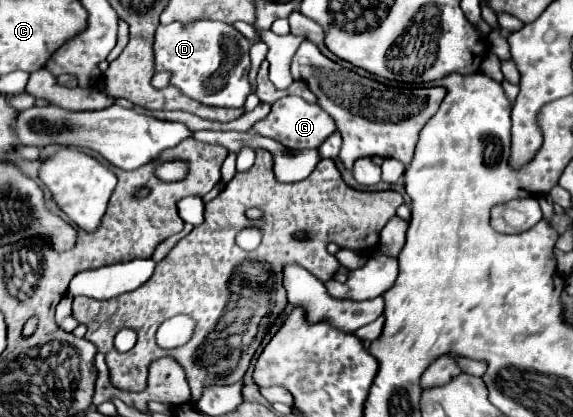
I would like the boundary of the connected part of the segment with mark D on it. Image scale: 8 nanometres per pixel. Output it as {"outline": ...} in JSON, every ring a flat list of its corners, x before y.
{"outline":[[193,20,189,24,171,22,161,24,155,32,155,72,171,72,169,84,179,88,185,96,205,104,205,106,231,106,241,108,247,94,251,92,247,74,249,74,249,40,237,32,231,24,215,20]]}

